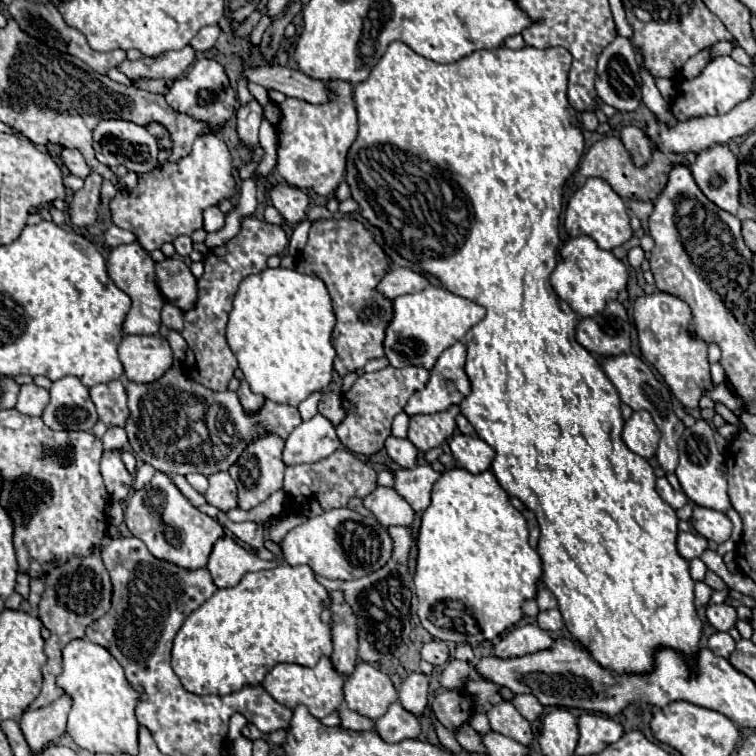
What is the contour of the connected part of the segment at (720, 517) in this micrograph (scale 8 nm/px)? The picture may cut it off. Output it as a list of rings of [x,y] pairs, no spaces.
[[[693,505],[691,523],[699,535],[715,543],[725,543],[733,531],[733,525],[725,513],[719,513],[707,507],[699,507],[699,505]]]

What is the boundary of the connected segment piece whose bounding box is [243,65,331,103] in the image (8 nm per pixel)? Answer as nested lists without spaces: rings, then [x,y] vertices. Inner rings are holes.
[[[261,65],[243,73],[249,81],[263,85],[265,89],[277,89],[287,97],[297,97],[309,103],[323,103],[331,99],[331,93],[321,81],[305,77],[297,69],[279,65]]]

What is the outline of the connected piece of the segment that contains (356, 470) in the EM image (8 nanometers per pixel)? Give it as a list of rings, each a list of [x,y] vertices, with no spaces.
[[[337,449],[333,455],[329,455],[323,461],[317,461],[311,465],[287,467],[283,489],[287,491],[291,501],[295,501],[297,497],[317,499],[321,507],[329,511],[335,507],[345,507],[351,497],[361,497],[361,499],[367,497],[375,489],[375,479],[377,479],[377,473],[369,465],[359,461],[351,451]]]

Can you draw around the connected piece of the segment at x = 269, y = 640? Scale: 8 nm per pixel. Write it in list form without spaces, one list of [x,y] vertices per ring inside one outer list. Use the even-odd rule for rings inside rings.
[[[279,565],[265,571],[247,573],[235,587],[217,589],[197,611],[193,611],[173,641],[171,667],[183,687],[195,695],[229,695],[245,685],[259,685],[265,673],[279,663],[313,667],[323,655],[331,655],[331,625],[321,621],[321,611],[329,605],[327,589],[315,581],[307,565]]]

